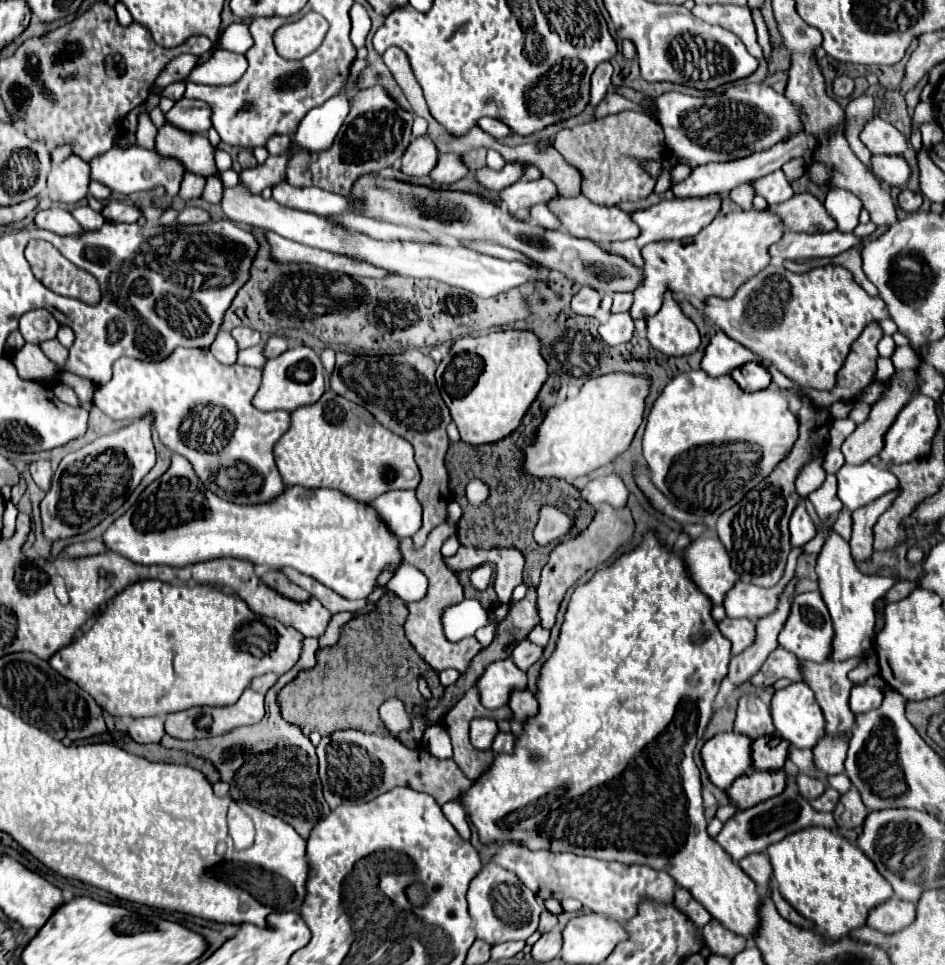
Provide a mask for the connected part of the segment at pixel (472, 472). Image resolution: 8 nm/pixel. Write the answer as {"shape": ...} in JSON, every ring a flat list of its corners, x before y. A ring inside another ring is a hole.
{"shape":[[546,383,542,387,542,391,538,393,538,397,534,399,534,403,530,405,528,413,524,415,520,427,508,439,504,439,492,447,494,457,498,457,500,461,486,461,490,457,490,445,488,447,486,445,478,445,478,447,468,445,468,449,466,449,466,443,462,443,462,441,452,443,448,449,448,455,446,455,446,469,450,475,448,485,450,485,454,499,460,503,462,511,464,511,464,515,458,523,460,543,466,547,516,547,516,549,524,549,524,557,534,557,534,587,538,585,538,579,540,579,540,567,546,565,550,551,556,547,556,541,546,545,546,547,540,547,534,541,532,531,534,531,536,521,538,521,538,511,544,503,554,503,554,505,562,507,566,497,572,497,572,493,578,493,566,481,556,481,556,479,550,479,550,481,532,479,530,481,530,479,522,477,520,467,518,467,522,463,522,451,520,451,518,443,522,443,522,447,526,445,526,439,530,443,530,439,536,433,538,423,544,419,546,409,550,405,554,405,556,391,558,391,556,383],[472,479,480,479,490,487,488,499,478,507,472,507,466,499,466,485]]}

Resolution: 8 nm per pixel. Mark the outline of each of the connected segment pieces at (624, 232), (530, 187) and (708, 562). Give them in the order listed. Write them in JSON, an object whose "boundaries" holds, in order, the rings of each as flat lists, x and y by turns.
{"boundaries":[[[578,195,578,197,572,197,572,199,558,197,548,207,550,207,550,211,554,215,558,215,560,223,562,223,562,229,566,229,570,235,590,239,590,241,600,243,600,245,614,243,614,241,626,241,626,239,634,239,634,237,640,235,640,227,634,223,634,219,632,219,632,215,628,211,622,211,620,207,594,205,584,195]],[[550,179,538,181,518,181,500,191,500,203,510,213,518,213,520,209,530,209,538,203,548,203,556,195,556,185]],[[696,537,682,551,688,577,714,603,722,605,726,591,736,583,738,575,730,567,730,557,722,543,714,537]]]}

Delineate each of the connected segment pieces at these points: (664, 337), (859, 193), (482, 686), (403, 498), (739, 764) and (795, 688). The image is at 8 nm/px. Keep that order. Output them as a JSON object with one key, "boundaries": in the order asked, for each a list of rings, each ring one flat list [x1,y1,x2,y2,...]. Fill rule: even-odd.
{"boundaries":[[[670,291,664,294,660,311,646,321,650,345,668,357,690,355,700,345,696,325,682,313]],[[834,135,830,141,824,141,822,145,818,145,814,155,812,155,812,159,822,159,824,163,832,163,834,165,834,179,830,183,834,187,842,187,842,189,852,191,864,203,864,209,870,213,872,223,876,223,878,227,890,227,890,225,894,225,898,221,896,205,892,203,890,193,880,187,880,183,876,181,876,177,872,173,868,173,868,169,852,153,852,149,848,147,848,141,842,135]],[[512,659,490,663,490,667,476,683,480,703,488,709,498,709,500,705,508,703,510,691,524,689,524,687,526,687,526,673,518,671]],[[390,491,370,501,380,521,390,529,390,533,402,537,412,537,422,525,422,507,416,501,414,491]],[[718,733,708,739,700,751,708,779,718,789,728,789,740,775,752,767,752,739,740,733]],[[792,683,786,689,778,689,772,695,770,701,770,713,772,713,772,721,776,731,794,747,798,749,812,749,818,735,822,735,824,731,824,717,822,711,814,699,812,689,806,683]]]}

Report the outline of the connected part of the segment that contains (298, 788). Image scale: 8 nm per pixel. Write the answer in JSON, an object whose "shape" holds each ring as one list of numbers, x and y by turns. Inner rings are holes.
{"shape":[[306,637,302,643,302,653,298,663,284,673,280,679,274,673,266,673,262,677,254,677,250,687,258,693,266,693,266,715,260,723,252,727,236,727,234,731,222,735,222,737,210,737,210,739,192,739,192,741,180,741,170,735,162,737,162,745,168,749,184,749,198,757,206,757,214,763,214,767,220,771,222,781,230,785,230,795,234,801,250,803,266,813,278,815,286,823,290,823,304,839,310,837,310,831,314,825,326,815,330,815,330,807,322,795,322,785,318,779,318,761,314,753,314,745,298,727,288,725,280,717,280,709,276,703,276,693,280,687,284,687,288,681,298,675,298,671,314,667,318,639],[272,685,272,687,270,687],[270,687,270,689,268,689]]}

